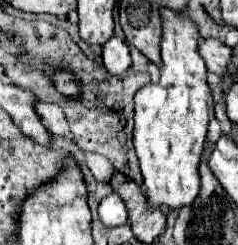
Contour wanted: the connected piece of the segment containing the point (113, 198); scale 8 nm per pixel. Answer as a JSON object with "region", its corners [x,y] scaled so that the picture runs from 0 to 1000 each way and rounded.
{"region":[[[471,784],[462,800],[445,800],[420,824],[412,873],[420,873],[420,898],[462,931],[487,931],[487,922],[513,922],[538,906],[538,865],[521,841],[521,816],[487,784]]]}

